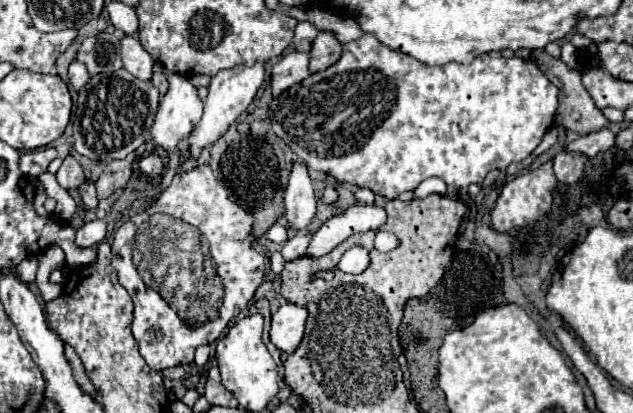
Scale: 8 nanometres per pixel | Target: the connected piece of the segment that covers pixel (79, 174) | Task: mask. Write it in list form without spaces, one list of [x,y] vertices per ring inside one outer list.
[[[68,154],[56,172],[56,180],[60,186],[66,186],[66,190],[74,190],[86,180],[86,170],[74,154]]]

